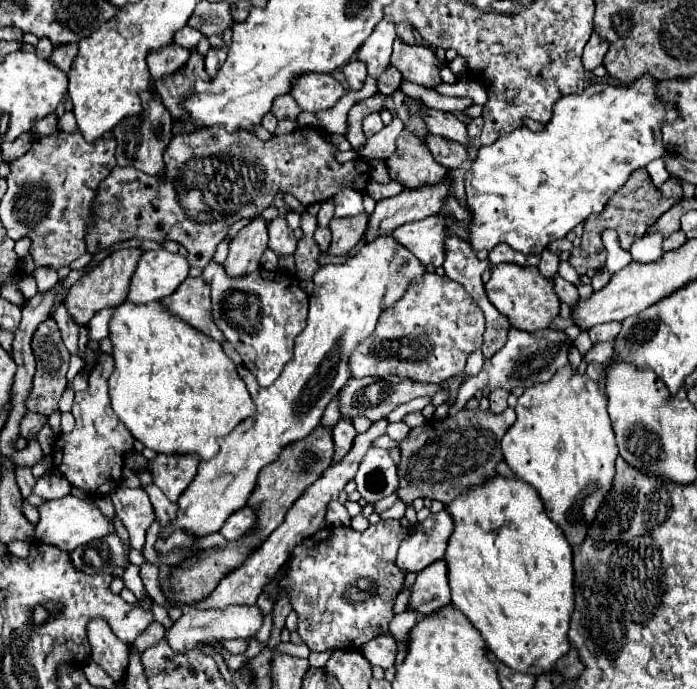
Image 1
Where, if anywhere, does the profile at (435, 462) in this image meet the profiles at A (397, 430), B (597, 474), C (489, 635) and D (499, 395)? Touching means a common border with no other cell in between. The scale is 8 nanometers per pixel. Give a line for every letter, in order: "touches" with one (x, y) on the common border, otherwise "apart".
A: touches (405, 436)
B: touches (505, 432)
C: touches (470, 487)
D: touches (499, 412)

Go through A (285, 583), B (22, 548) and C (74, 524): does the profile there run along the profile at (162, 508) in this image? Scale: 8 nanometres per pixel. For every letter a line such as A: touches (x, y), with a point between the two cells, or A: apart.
A: apart
B: apart
C: apart

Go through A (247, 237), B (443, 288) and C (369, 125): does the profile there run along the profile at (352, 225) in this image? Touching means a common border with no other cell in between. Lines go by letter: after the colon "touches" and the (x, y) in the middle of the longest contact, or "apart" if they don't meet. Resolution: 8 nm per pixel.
A: apart
B: apart
C: apart

